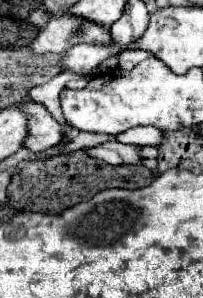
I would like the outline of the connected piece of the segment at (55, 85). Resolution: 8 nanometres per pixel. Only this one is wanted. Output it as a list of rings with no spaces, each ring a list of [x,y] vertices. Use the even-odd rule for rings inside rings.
[[[63,71],[61,74],[51,78],[49,82],[45,82],[43,86],[35,86],[31,92],[29,92],[29,98],[33,98],[33,102],[39,102],[43,104],[51,116],[63,126],[63,134],[69,134],[73,130],[73,126],[69,126],[63,118],[63,112],[61,112],[60,106],[60,93],[65,88],[66,81],[76,80],[85,77],[84,75],[75,74],[71,71]]]

